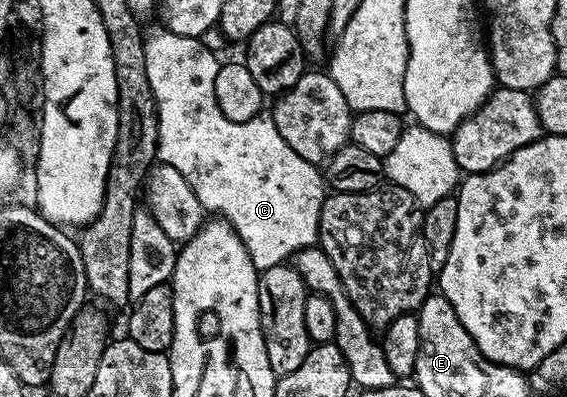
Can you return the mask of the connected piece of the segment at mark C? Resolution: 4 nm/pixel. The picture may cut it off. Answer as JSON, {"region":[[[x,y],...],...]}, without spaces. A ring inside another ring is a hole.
{"region":[[[159,30],[145,37],[146,45],[144,46],[144,66],[148,70],[148,86],[152,86],[152,94],[156,102],[158,111],[158,155],[157,159],[164,164],[171,164],[176,170],[184,176],[184,181],[188,182],[192,190],[195,191],[196,198],[202,204],[207,213],[215,217],[227,220],[236,230],[236,234],[244,242],[245,249],[248,250],[252,262],[261,272],[264,269],[270,269],[274,265],[285,263],[295,253],[304,248],[313,248],[319,243],[318,227],[320,226],[320,216],[322,204],[328,195],[328,185],[320,171],[319,165],[308,162],[280,138],[280,130],[276,130],[276,122],[273,115],[259,114],[254,116],[248,122],[232,122],[224,118],[220,106],[216,102],[216,74],[220,67],[220,60],[216,52],[205,45],[202,38],[196,36],[177,36],[165,30]]]}

